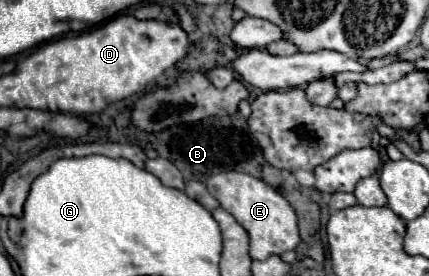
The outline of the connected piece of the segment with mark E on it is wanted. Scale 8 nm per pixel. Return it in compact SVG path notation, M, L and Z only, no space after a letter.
M225 171L211 175L207 179L209 193L215 195L215 199L221 203L221 207L235 217L235 221L249 233L249 255L251 259L267 259L269 255L281 255L285 251L293 251L299 243L299 227L297 227L297 215L293 207L287 203L287 199L275 191L265 181L239 173L239 171Z

